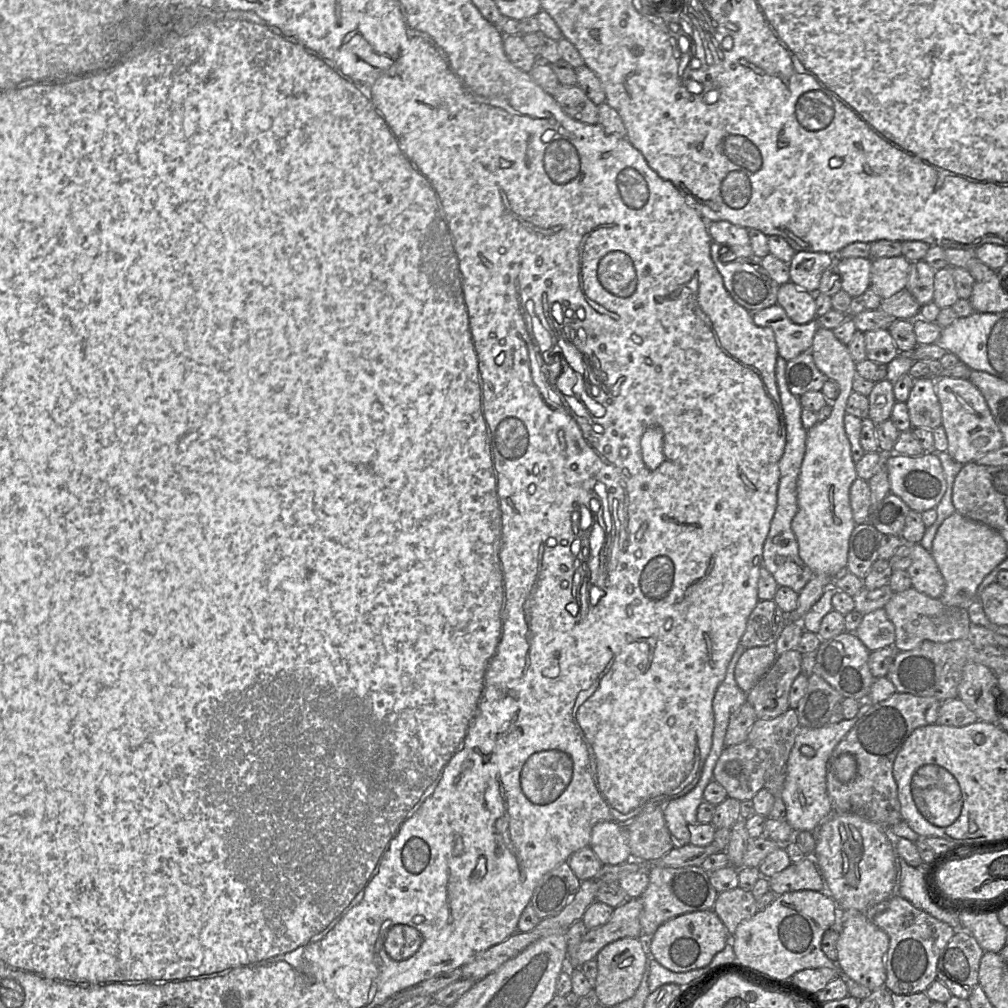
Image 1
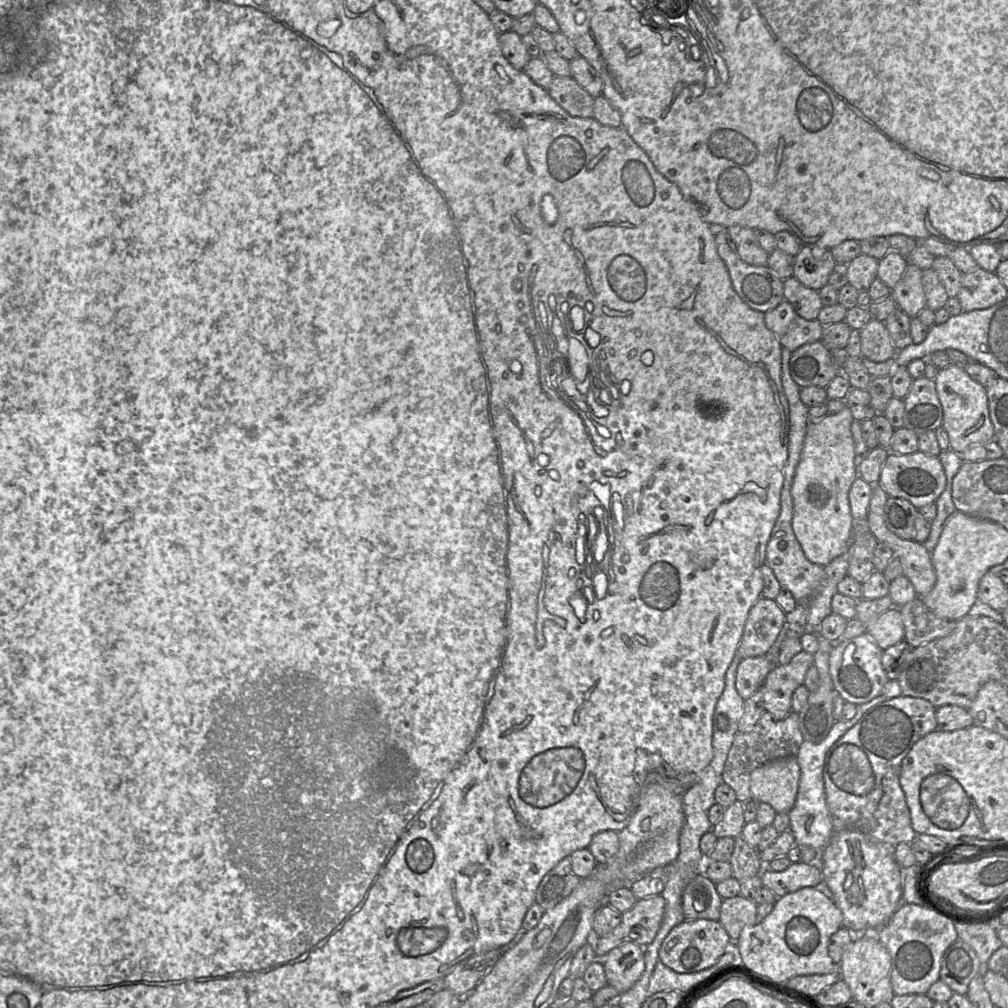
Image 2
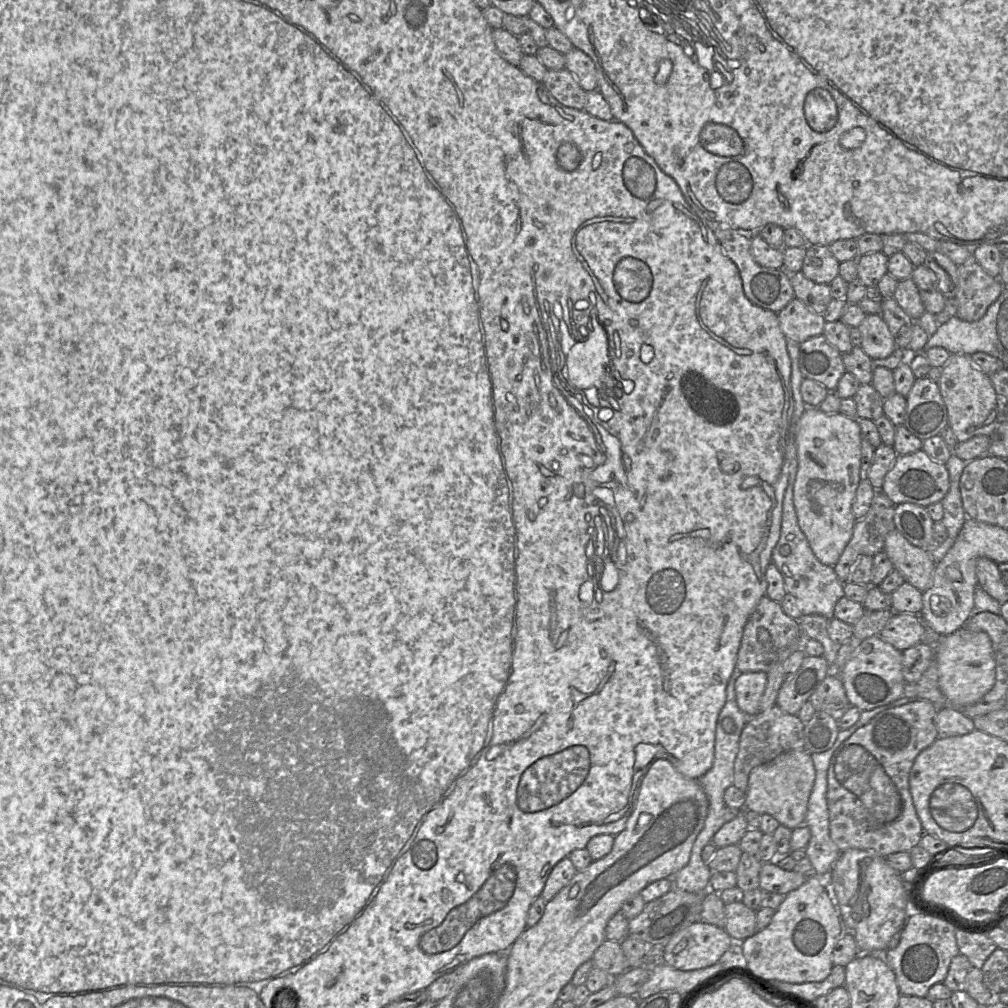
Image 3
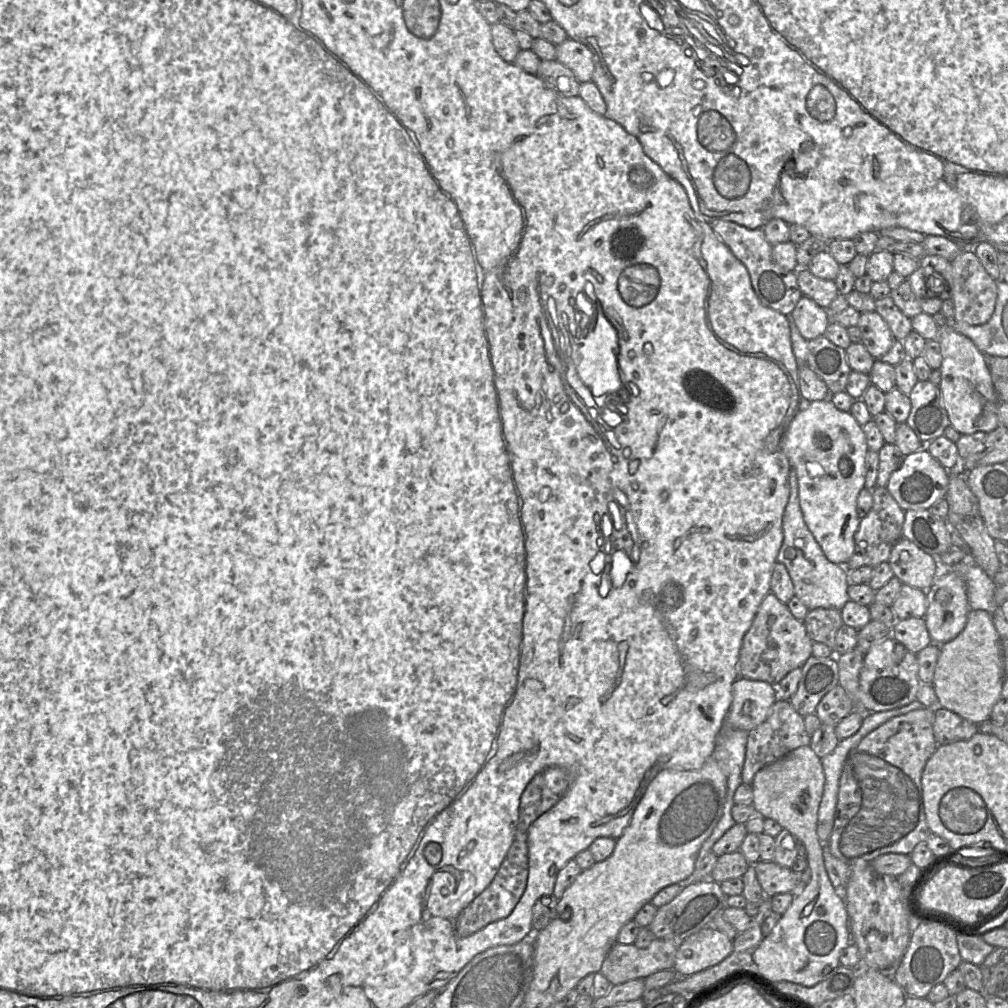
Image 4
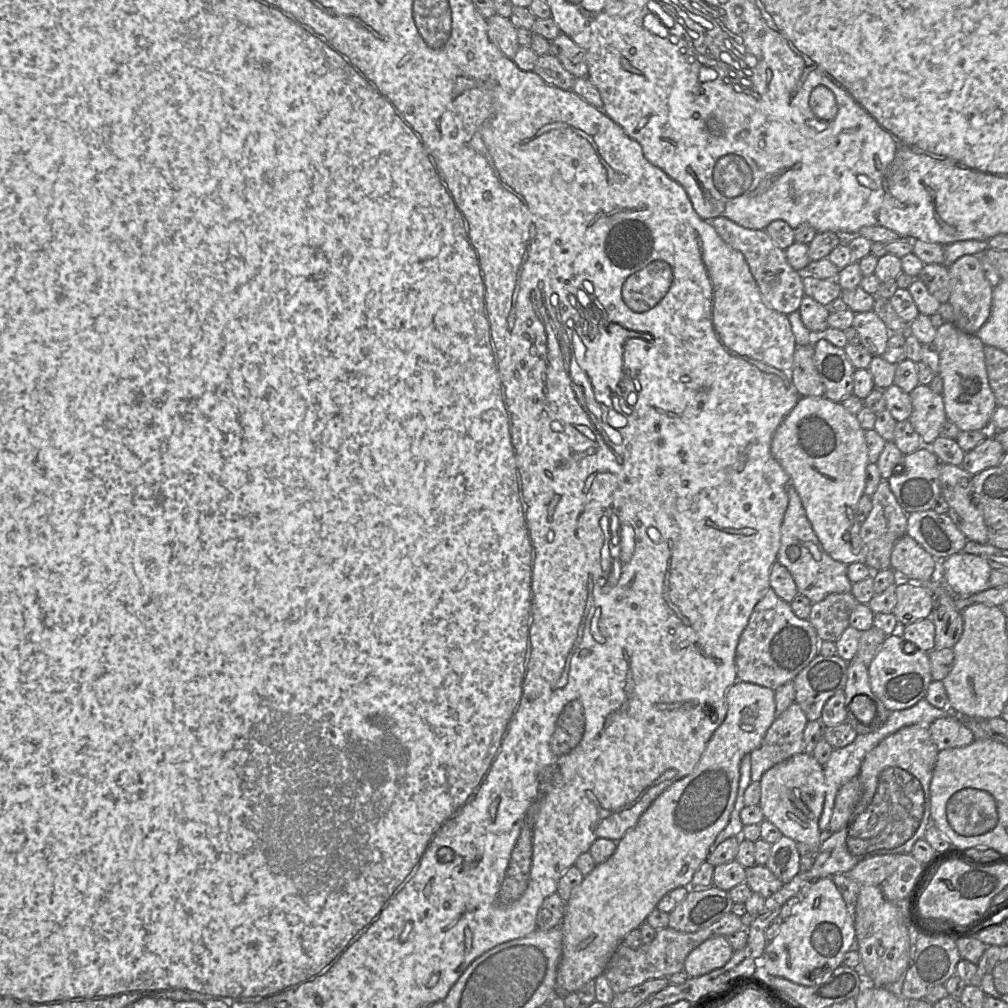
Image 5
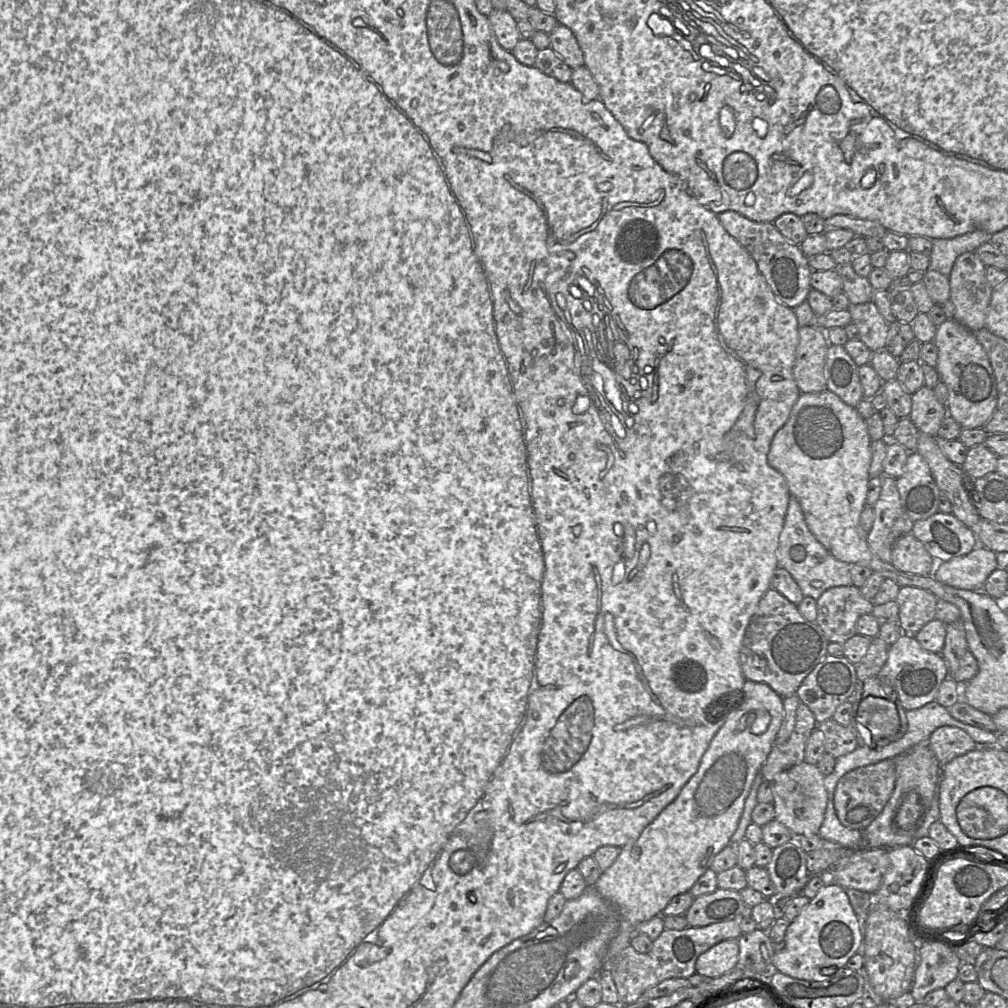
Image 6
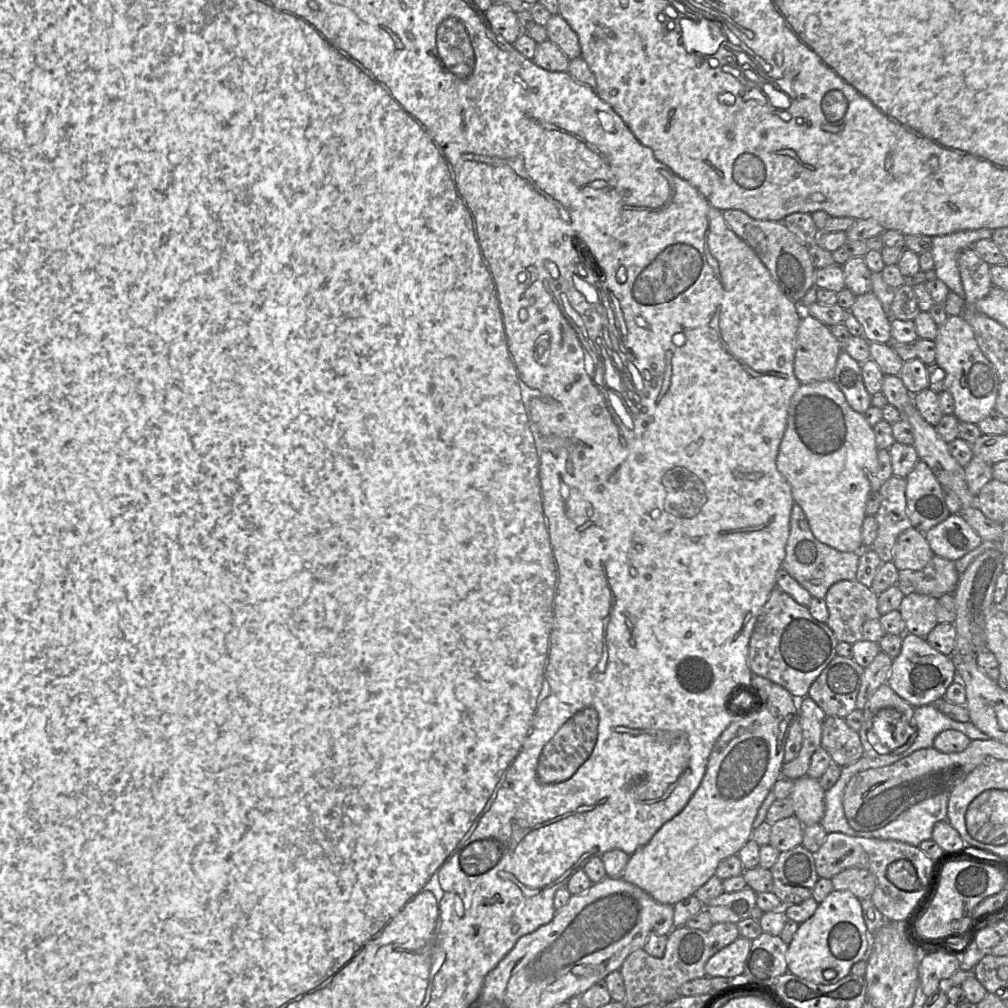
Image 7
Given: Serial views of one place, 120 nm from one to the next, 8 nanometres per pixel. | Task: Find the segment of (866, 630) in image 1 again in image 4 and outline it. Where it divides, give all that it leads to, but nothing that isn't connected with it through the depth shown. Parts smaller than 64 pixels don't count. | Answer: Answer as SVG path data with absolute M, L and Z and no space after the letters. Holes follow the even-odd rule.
M917 617L896 620L890 637L913 654L917 654L932 642L924 618Z

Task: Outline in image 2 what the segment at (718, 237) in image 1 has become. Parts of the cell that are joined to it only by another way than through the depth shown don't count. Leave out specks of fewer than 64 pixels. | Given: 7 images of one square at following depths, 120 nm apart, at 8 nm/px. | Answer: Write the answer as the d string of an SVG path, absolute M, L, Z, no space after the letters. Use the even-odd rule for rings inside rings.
M739 225L724 228L727 230L739 257L754 266L766 266L769 253L758 243L754 229Z

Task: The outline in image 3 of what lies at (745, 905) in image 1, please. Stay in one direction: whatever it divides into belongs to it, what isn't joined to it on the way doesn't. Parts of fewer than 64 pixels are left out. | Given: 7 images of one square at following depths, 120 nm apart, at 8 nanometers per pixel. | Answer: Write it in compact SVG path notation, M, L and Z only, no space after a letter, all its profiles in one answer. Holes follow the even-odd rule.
M742 902L726 904L725 931L733 941L744 941L757 933L756 911L745 906Z

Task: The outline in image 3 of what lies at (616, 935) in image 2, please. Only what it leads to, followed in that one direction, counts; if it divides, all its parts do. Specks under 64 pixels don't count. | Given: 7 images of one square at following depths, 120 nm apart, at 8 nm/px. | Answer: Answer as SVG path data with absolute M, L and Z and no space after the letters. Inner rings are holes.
M672 888L663 896L645 904L643 911L629 920L628 937L642 940L650 945L665 946L680 930L699 922L705 893L691 893Z

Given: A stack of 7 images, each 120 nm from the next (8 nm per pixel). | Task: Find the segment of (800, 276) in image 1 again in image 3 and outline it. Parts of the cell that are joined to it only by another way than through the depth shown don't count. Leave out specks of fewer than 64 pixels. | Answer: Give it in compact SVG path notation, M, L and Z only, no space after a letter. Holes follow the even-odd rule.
M807 245L801 272L819 284L830 284L839 275L840 262L826 245Z

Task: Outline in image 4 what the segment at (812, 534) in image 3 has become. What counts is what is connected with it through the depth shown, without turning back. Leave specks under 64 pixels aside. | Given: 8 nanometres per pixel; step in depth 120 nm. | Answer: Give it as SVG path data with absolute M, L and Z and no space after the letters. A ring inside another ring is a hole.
M829 399L803 403L782 437L781 448L796 471L799 503L806 525L827 559L846 567L854 553L854 535L861 520L857 514L857 499L865 487L868 445L862 426L850 412L837 409Z

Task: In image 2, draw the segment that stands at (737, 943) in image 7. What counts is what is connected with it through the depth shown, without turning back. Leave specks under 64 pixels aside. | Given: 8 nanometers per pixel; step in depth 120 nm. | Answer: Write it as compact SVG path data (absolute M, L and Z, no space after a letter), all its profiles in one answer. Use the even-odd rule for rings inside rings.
M684 920L676 925L664 939L659 949L659 960L678 973L693 973L705 970L726 953L725 948L730 937L717 920Z

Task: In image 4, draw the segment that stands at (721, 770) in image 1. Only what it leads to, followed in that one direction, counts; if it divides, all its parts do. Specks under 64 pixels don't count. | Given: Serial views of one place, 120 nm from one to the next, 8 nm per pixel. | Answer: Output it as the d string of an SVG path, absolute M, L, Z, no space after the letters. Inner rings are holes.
M776 700L766 719L748 732L742 781L752 784L755 774L761 768L777 761L798 747L808 746L810 737L804 725L804 717L794 709L789 701Z

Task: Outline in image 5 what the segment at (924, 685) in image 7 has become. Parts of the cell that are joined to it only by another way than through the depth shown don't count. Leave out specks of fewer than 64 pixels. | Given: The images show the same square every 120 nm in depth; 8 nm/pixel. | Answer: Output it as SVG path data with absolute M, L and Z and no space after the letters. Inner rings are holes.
M897 634L888 635L879 652L868 666L870 687L874 695L890 711L915 705L925 697L932 682L929 652L917 649L911 654L903 651L905 640Z

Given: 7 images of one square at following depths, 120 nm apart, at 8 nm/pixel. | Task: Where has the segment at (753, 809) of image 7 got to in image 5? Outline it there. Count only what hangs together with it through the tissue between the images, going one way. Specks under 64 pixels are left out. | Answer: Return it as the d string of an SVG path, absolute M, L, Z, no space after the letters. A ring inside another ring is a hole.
M741 680L728 688L726 700L727 715L713 733L694 770L675 781L652 802L637 824L617 842L615 852L584 876L566 901L561 922L562 956L556 977L558 995L576 993L582 985L603 975L625 936L646 921L661 898L675 888L690 887L694 873L707 860L716 837L727 826L738 793L741 760L760 746L776 718L776 703L775 691L771 688Z

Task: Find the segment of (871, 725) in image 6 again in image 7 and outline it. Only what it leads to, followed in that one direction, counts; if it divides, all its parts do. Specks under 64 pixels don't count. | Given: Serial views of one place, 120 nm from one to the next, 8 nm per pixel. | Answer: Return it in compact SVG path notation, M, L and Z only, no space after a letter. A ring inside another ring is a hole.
M883 707L875 713L870 730L882 745L896 754L907 750L917 736L905 716L892 707Z

